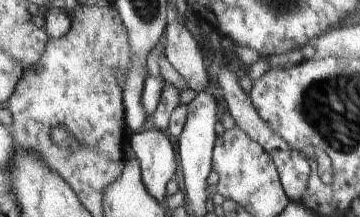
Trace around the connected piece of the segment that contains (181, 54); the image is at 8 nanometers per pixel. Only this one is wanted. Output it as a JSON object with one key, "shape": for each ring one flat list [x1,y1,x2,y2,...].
{"shape":[[173,23,167,25,165,31,165,57,181,75,188,89,196,94,206,92,208,88,207,69,205,59,195,37,184,25]]}

